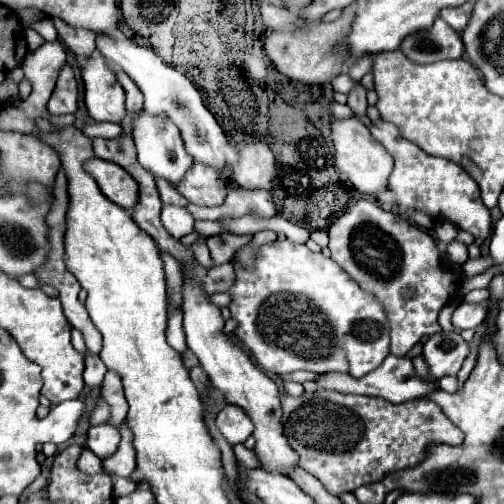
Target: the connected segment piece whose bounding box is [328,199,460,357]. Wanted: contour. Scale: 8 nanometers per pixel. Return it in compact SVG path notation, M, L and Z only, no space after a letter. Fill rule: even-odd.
M360 199L356 205L352 205L344 215L340 215L328 229L328 249L332 253L332 259L368 293L372 293L386 309L388 321L390 321L390 353L404 357L424 335L434 335L440 331L440 325L436 321L440 309L450 303L450 299L458 293L460 277L446 267L446 263L440 259L440 251L436 247L436 241L420 227L410 225L406 219L388 213L374 205L368 199Z

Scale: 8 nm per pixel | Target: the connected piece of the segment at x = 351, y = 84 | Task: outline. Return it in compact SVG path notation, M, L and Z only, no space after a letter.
M346 73L344 75L338 75L334 81L332 81L332 87L334 91L340 91L340 93L350 93L354 87L356 87L356 81L352 81Z

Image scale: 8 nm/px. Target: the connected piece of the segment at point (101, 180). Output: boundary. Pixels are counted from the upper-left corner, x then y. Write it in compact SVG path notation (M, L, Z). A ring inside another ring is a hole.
M94 157L84 163L84 169L96 179L100 191L110 201L128 211L134 209L134 203L138 203L138 183L122 167Z

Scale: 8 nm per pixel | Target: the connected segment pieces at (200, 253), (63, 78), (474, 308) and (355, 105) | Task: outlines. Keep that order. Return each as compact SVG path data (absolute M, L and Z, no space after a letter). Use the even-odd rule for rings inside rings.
M196 241L196 243L192 245L192 251L194 251L196 261L198 261L202 267L210 267L210 269L214 267L214 261L212 261L210 251L208 251L208 247L206 247L204 241Z
M68 65L62 67L58 83L52 91L52 97L48 101L48 111L52 115L66 115L66 113L76 113L78 109L78 87L76 87L76 79L74 73Z
M460 303L452 315L452 325L458 329L476 329L486 313L486 305L482 303Z
M358 85L350 95L348 95L348 107L356 113L356 115L366 115L368 103L366 103L366 89L362 85Z

